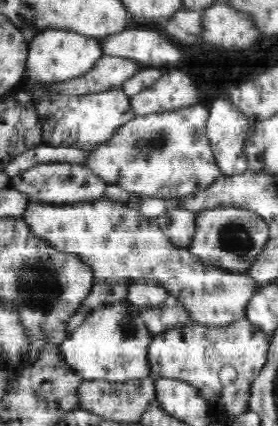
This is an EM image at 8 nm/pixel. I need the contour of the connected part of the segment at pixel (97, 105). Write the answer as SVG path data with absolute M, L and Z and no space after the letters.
M122 87L105 91L75 95L59 91L47 91L35 99L38 123L42 130L42 142L51 146L72 146L85 152L105 143L115 130L135 118L130 96Z

